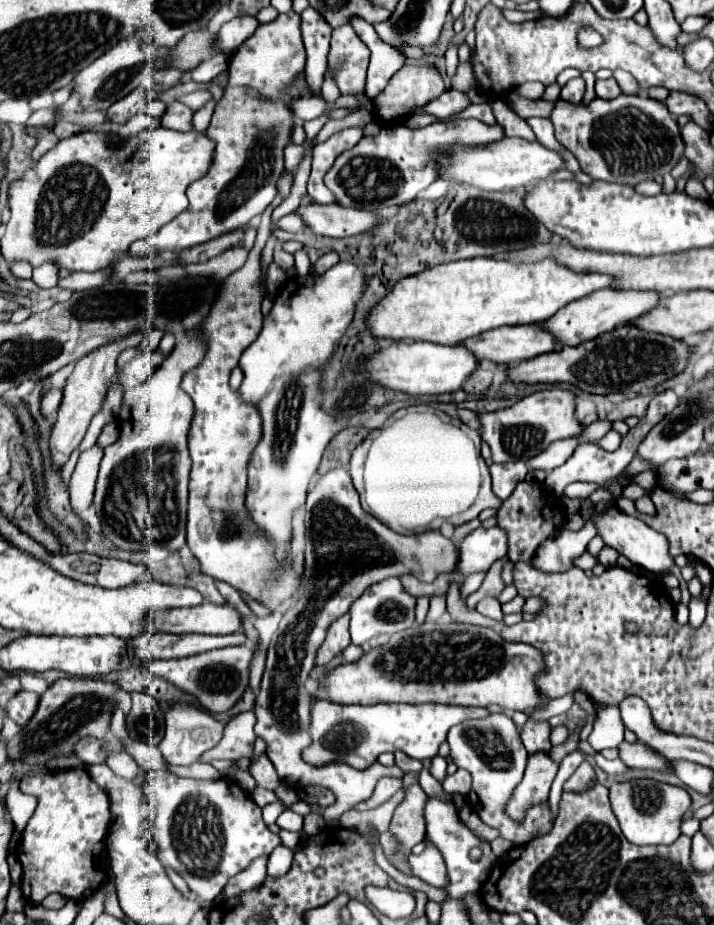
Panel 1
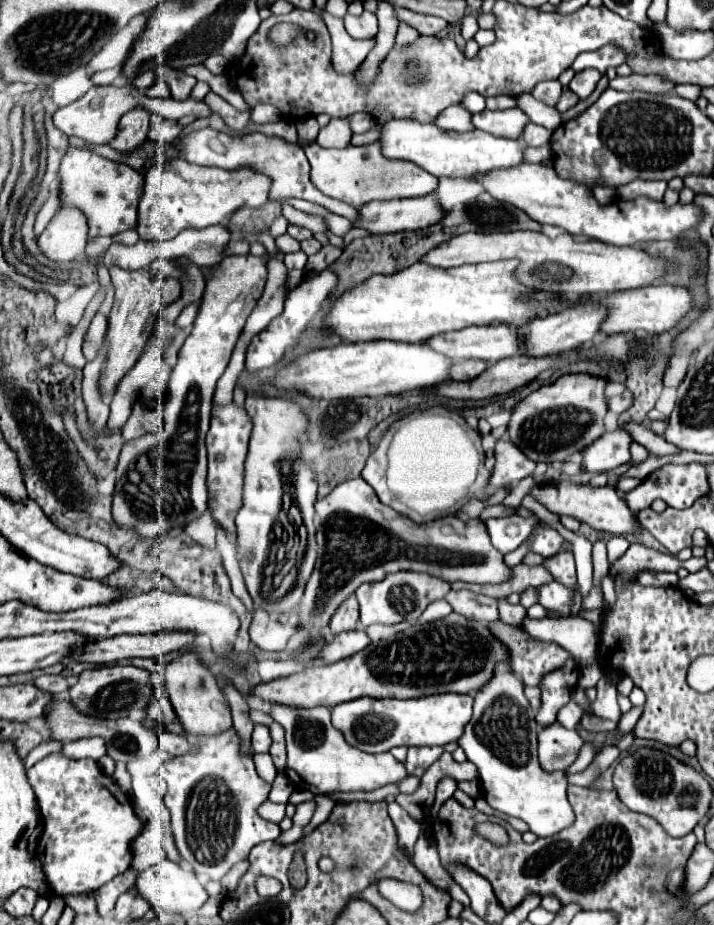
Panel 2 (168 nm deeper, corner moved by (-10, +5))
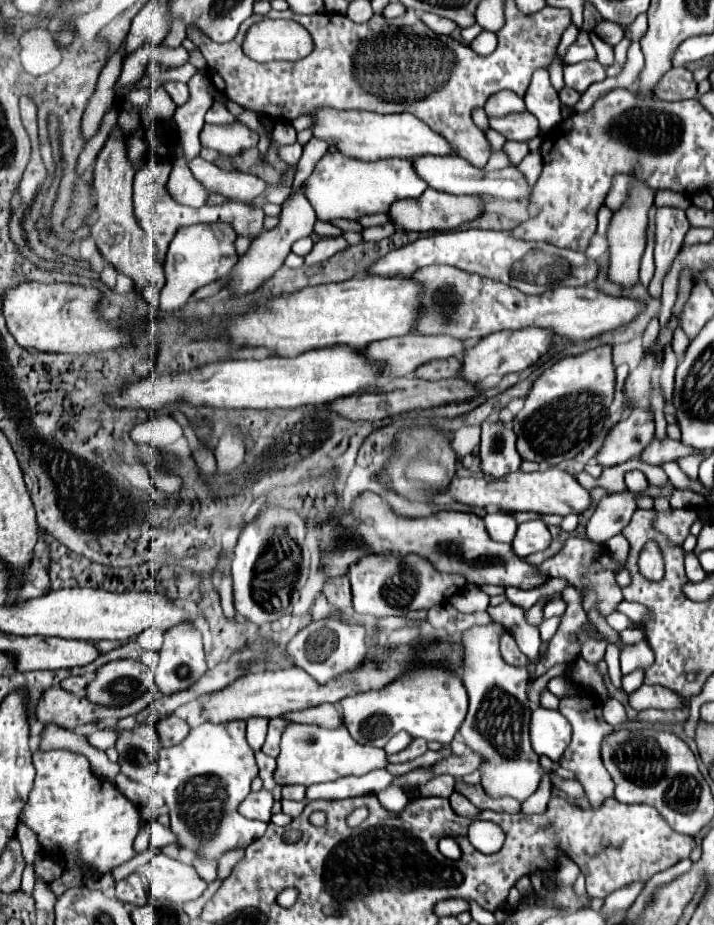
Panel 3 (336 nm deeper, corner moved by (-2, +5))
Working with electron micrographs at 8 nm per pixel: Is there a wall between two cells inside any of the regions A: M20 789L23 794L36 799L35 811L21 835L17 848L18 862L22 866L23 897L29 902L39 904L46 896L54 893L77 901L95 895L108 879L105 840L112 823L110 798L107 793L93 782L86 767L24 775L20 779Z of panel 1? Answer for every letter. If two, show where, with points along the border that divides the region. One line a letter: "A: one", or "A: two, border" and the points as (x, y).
A: one

